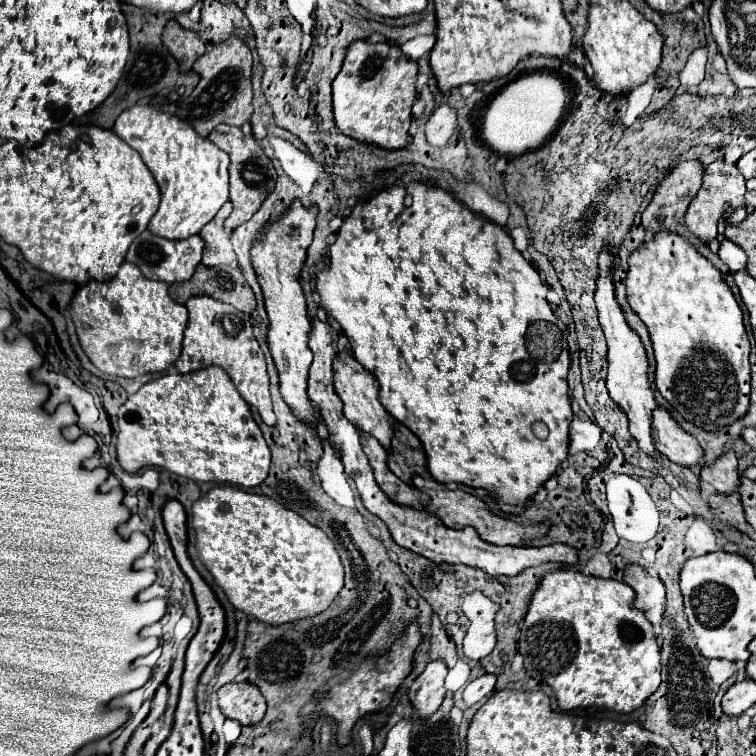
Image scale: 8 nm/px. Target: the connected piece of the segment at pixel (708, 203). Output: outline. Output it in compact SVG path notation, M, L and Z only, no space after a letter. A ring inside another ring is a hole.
M723 158L711 162L705 168L703 174L703 184L699 188L699 192L695 194L695 200L691 200L687 214L685 214L685 224L687 228L701 240L701 242L711 242L717 236L717 222L725 216L723 212L723 204L729 204L729 210L735 210L739 206L745 204L745 178L739 172L737 164L727 164Z

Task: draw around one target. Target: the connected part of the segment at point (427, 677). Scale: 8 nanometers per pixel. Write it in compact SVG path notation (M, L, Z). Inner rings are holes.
M435 660L435 662L429 662L427 668L421 672L421 676L417 676L415 682L411 684L407 696L419 720L429 718L441 706L445 698L445 686L443 686L445 676L447 676L445 662Z

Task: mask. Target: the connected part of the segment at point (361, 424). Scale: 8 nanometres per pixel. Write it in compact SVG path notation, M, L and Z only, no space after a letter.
M339 350L339 356L335 356L335 364L333 364L335 376L333 376L333 386L337 396L343 402L343 414L345 418L355 424L357 428L361 428L363 432L375 436L379 440L379 444L389 450L391 448L391 438L393 438L393 426L391 426L391 418L387 414L387 410L381 406L379 402L379 384L375 380L375 376L367 370L363 370L361 364L357 364L357 360L347 352L347 350Z

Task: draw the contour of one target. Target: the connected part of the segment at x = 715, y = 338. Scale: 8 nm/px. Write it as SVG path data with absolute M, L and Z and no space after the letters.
M663 230L663 232L657 232L649 242L643 242L637 250L631 252L625 286L627 286L627 302L629 302L629 306L643 320L643 324L647 326L647 330L651 334L651 342L653 342L653 350L655 350L655 360L657 360L655 384L657 384L657 390L663 394L663 398L677 412L681 412L685 420L689 420L695 426L705 428L705 430L719 430L723 426L733 424L741 416L745 416L747 408L749 408L749 338L747 338L747 332L745 332L745 326L743 326L743 312L741 312L741 308L739 308L739 304L737 304L731 288L727 286L723 274L703 254L699 254L683 236L679 236L679 234L671 232L671 230Z

